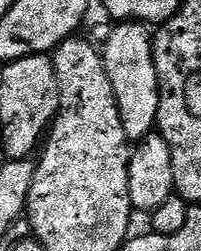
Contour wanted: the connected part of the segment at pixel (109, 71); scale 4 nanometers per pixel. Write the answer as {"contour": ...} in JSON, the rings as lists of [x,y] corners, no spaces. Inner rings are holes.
{"contour":[[[139,21],[121,22],[111,27],[108,39],[102,45],[102,57],[106,76],[114,88],[118,104],[118,116],[122,116],[122,128],[129,143],[138,144],[156,130],[156,117],[160,103],[160,81],[152,51],[153,31]]]}

